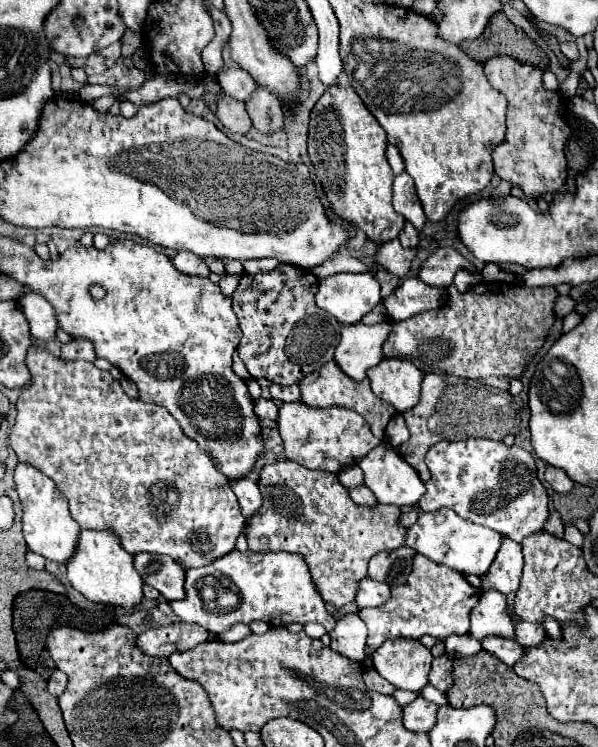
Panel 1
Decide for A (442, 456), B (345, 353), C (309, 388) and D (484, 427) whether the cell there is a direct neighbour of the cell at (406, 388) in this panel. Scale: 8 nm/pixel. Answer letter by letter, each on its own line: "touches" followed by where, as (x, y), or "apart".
A: apart
B: touches (373, 366)
C: touches (378, 397)
D: touches (419, 396)

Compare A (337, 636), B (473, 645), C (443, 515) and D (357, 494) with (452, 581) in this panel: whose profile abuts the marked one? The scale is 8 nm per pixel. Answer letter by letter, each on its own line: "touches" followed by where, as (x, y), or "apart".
A: touches (367, 631)
B: touches (456, 634)
C: touches (441, 563)
D: apart

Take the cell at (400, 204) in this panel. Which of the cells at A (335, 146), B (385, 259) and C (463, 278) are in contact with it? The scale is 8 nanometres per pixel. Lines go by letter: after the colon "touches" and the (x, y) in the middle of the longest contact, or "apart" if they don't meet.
A: touches (392, 203)
B: apart
C: apart

